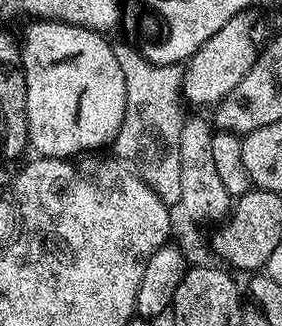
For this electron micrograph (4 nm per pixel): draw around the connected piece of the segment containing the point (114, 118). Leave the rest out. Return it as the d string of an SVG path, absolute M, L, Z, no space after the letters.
M33 20L25 30L25 39L21 38L19 47L21 59L25 69L27 80L27 116L29 117L29 140L32 149L38 155L47 158L73 158L84 155L86 152L93 152L96 146L108 147L113 139L117 137L119 128L123 124L123 112L127 108L127 84L123 80L123 68L119 68L119 60L115 60L115 52L108 37L102 36L96 30L89 30L85 26L75 26L70 21L58 20Z

